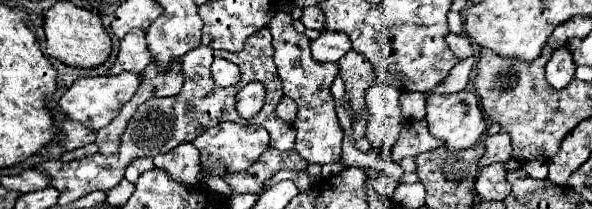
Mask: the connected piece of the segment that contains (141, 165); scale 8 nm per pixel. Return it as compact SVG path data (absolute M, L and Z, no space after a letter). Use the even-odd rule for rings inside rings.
M150 158L134 160L134 162L126 168L126 180L128 180L128 182L132 182L132 184L136 184L138 176L140 176L142 172L146 172L146 170L152 170L152 168L154 168L154 162L152 162Z

